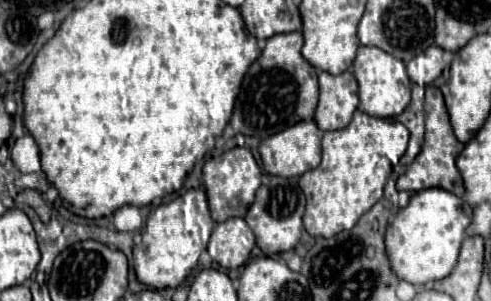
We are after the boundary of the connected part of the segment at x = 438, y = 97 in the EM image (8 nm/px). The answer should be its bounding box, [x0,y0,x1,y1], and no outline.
[397,85,465,197]

